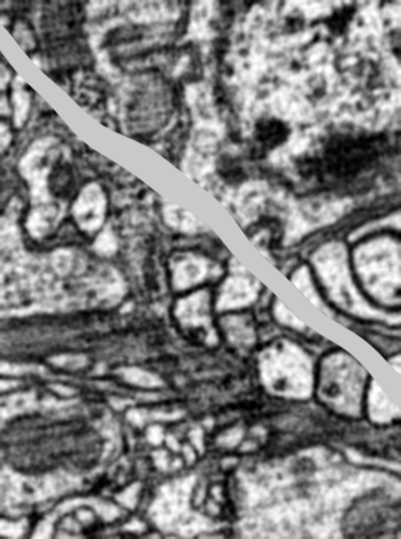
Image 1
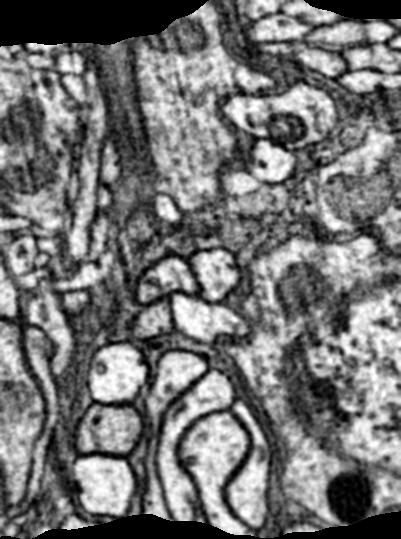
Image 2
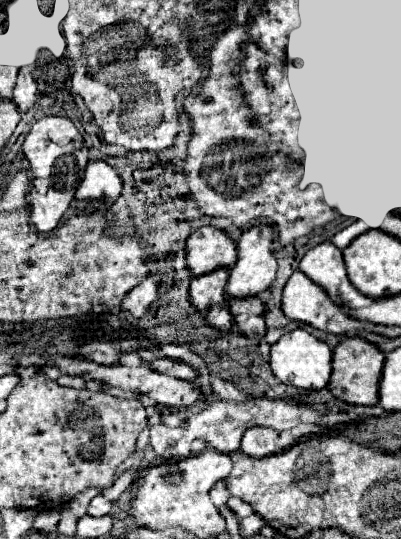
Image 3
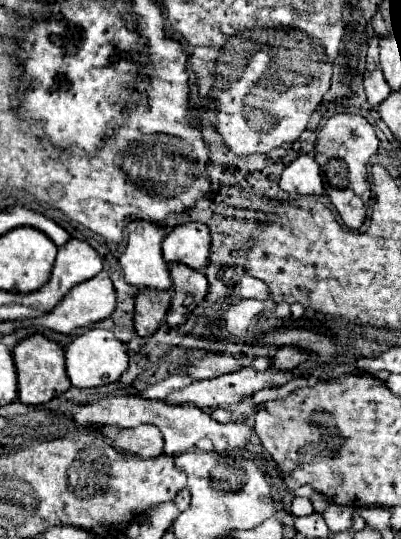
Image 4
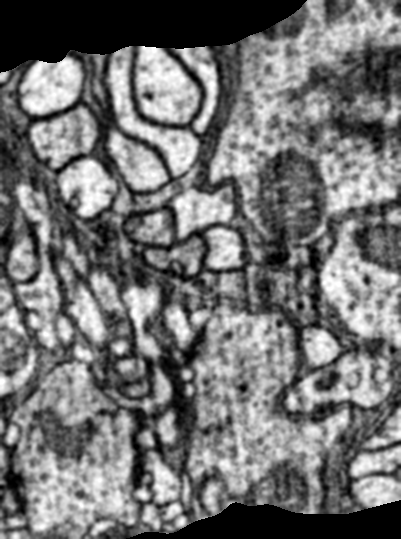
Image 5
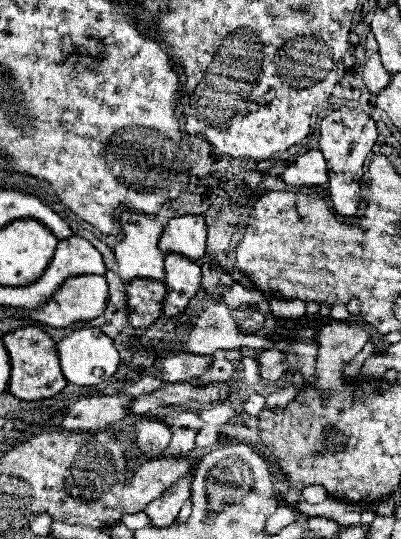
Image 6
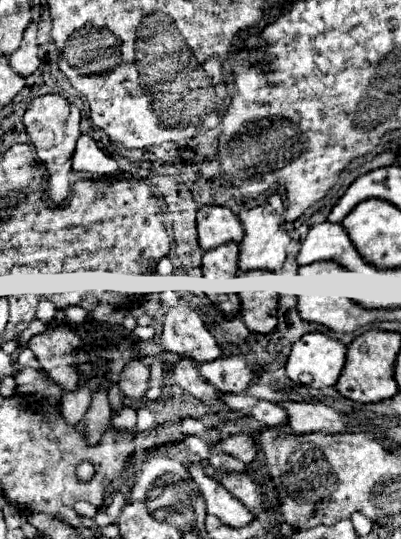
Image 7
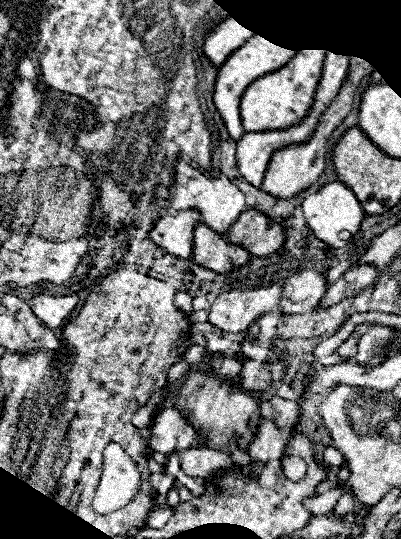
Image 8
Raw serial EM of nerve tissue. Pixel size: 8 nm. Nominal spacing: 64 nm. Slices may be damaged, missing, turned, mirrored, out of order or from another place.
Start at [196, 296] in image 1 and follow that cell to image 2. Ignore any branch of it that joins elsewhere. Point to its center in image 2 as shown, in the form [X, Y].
[172, 274]

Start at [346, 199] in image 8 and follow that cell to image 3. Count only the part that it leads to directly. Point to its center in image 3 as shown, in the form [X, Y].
[298, 359]

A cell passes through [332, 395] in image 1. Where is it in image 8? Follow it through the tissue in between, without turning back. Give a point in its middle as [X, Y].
[374, 175]

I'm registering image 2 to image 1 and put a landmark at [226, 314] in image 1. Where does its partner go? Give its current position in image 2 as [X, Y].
[166, 305]

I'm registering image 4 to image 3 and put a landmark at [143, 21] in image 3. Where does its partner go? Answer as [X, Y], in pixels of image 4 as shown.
[257, 21]

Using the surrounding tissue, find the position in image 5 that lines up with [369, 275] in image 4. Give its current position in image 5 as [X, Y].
[237, 435]

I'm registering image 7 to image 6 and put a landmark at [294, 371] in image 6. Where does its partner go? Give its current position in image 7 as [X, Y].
[106, 382]

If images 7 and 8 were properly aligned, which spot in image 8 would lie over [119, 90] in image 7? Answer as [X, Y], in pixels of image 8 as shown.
[17, 250]

